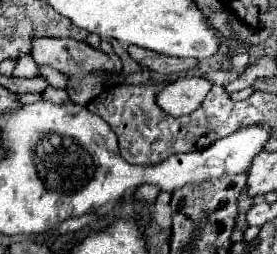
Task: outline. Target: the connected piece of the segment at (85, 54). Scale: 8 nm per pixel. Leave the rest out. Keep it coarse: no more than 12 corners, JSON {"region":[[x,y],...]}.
{"region":[[36,38],[32,58],[68,74],[72,102],[86,106],[120,72],[116,54],[72,38]]}

